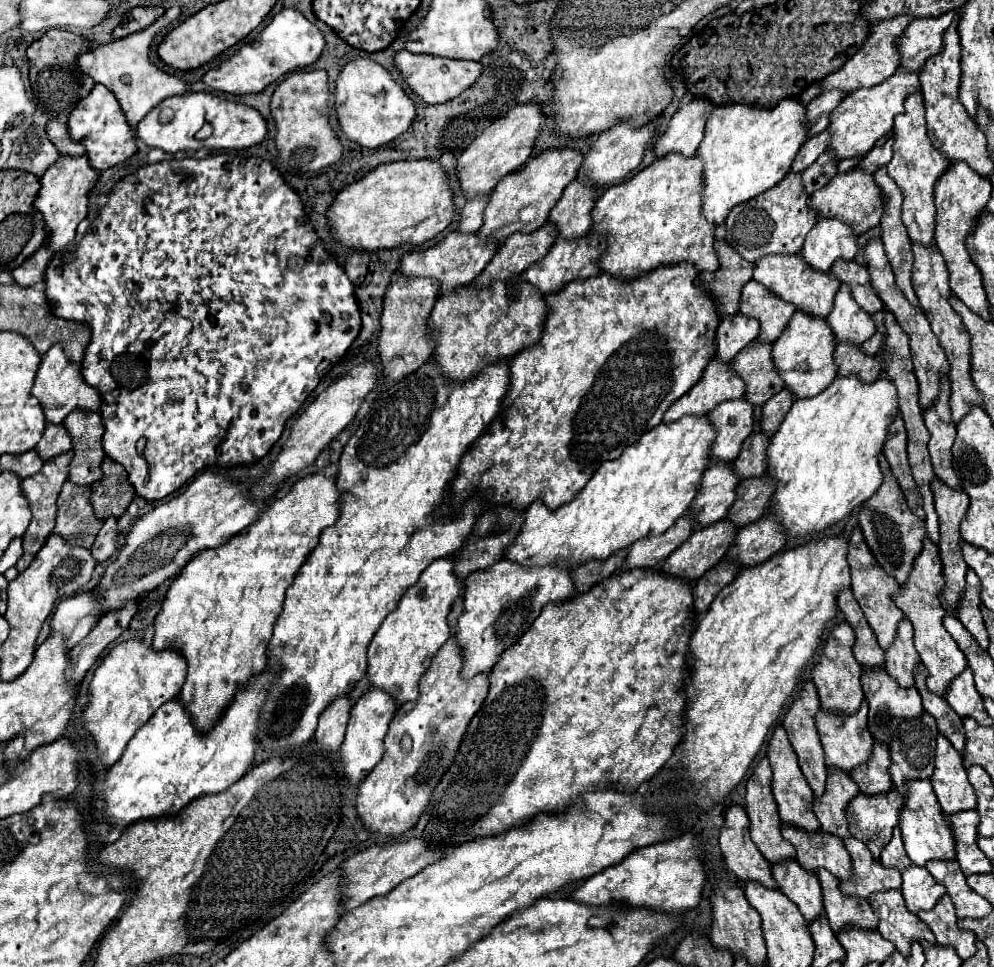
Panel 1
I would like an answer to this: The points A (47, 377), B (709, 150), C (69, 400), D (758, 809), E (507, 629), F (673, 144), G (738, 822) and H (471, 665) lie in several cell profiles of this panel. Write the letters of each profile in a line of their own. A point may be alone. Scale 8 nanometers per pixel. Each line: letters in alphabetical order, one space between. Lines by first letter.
A C
B
D
E H
F
G

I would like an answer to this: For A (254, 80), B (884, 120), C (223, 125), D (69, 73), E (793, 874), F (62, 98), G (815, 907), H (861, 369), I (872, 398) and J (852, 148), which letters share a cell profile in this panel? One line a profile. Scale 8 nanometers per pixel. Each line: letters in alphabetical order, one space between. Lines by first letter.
A
B J
C
D F
E G
H
I

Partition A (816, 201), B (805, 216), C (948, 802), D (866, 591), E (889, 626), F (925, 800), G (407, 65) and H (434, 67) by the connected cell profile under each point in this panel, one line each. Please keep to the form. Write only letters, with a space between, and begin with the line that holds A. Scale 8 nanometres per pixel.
A
B
C
D E
F
G H

